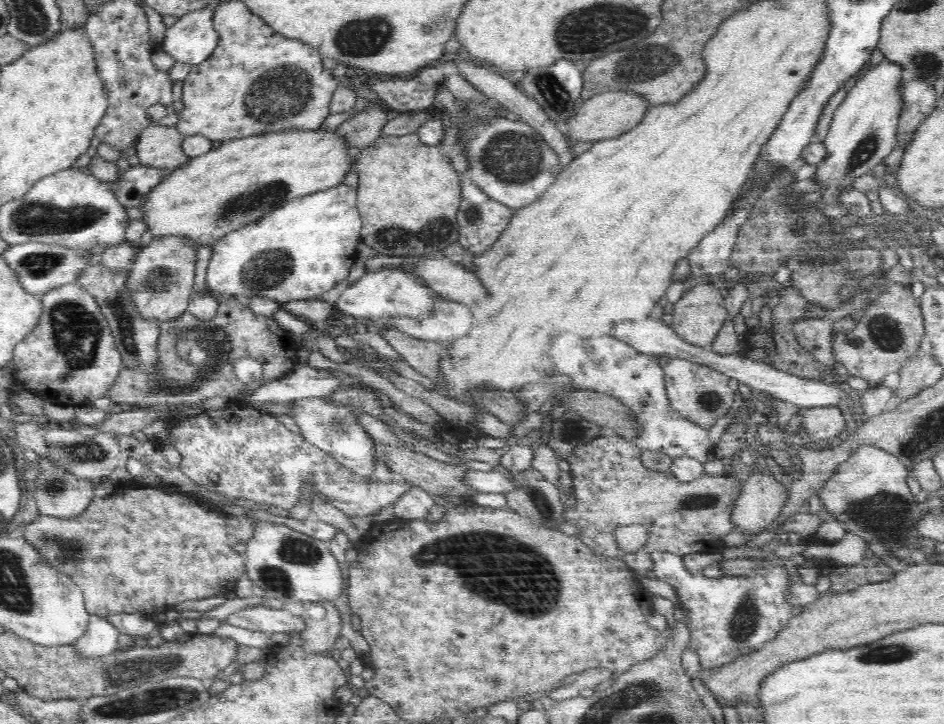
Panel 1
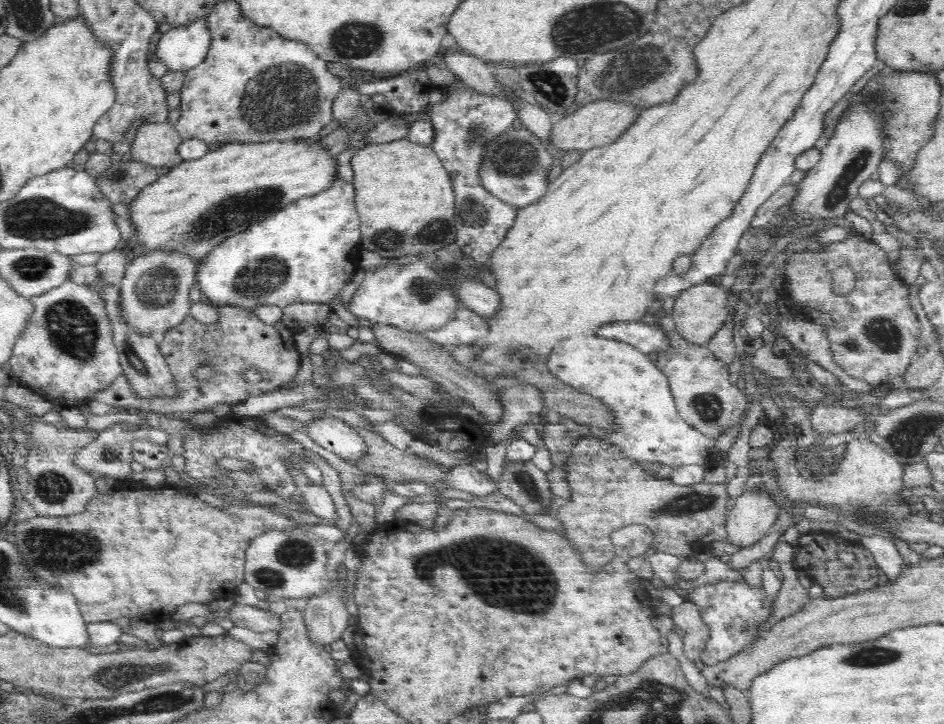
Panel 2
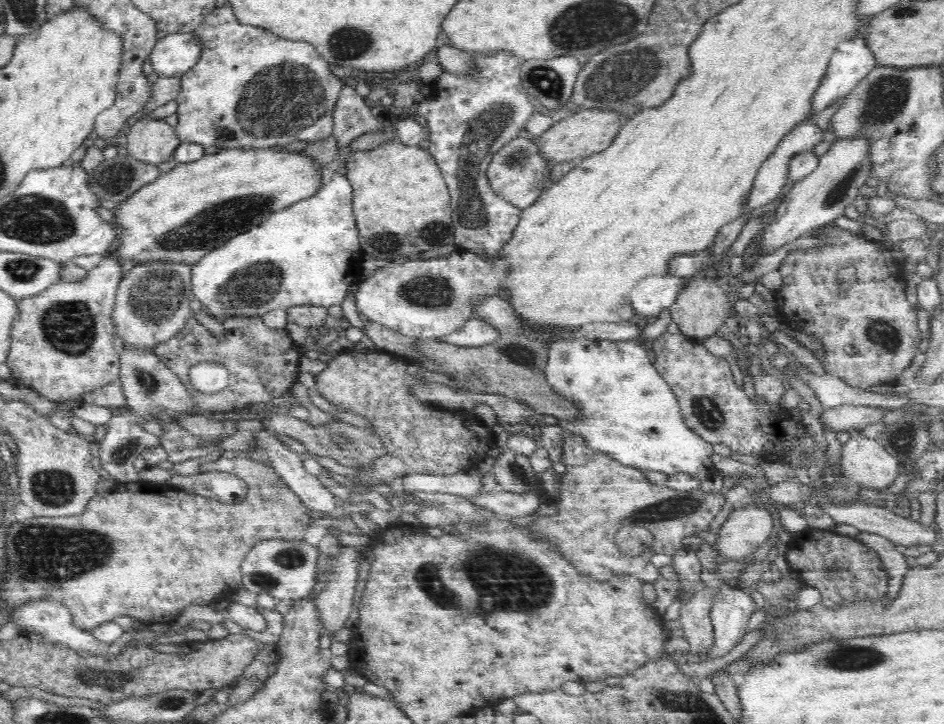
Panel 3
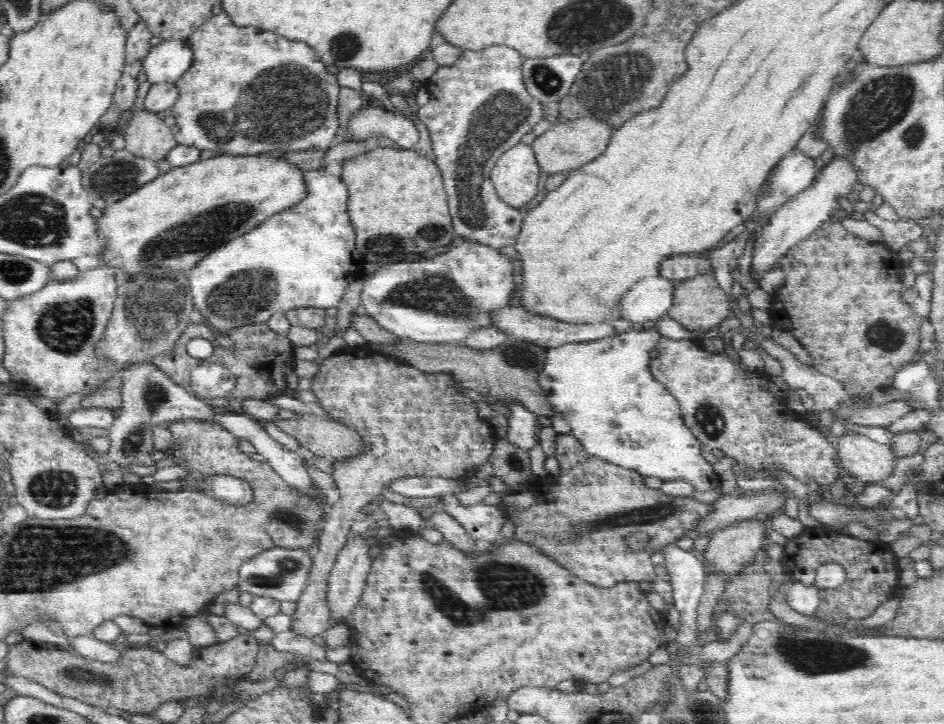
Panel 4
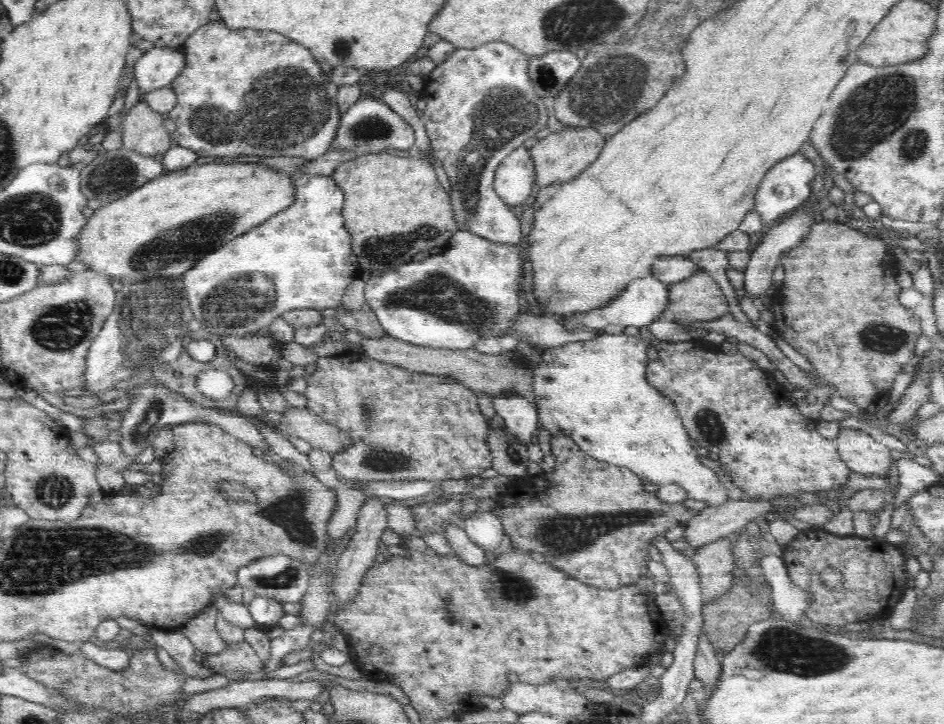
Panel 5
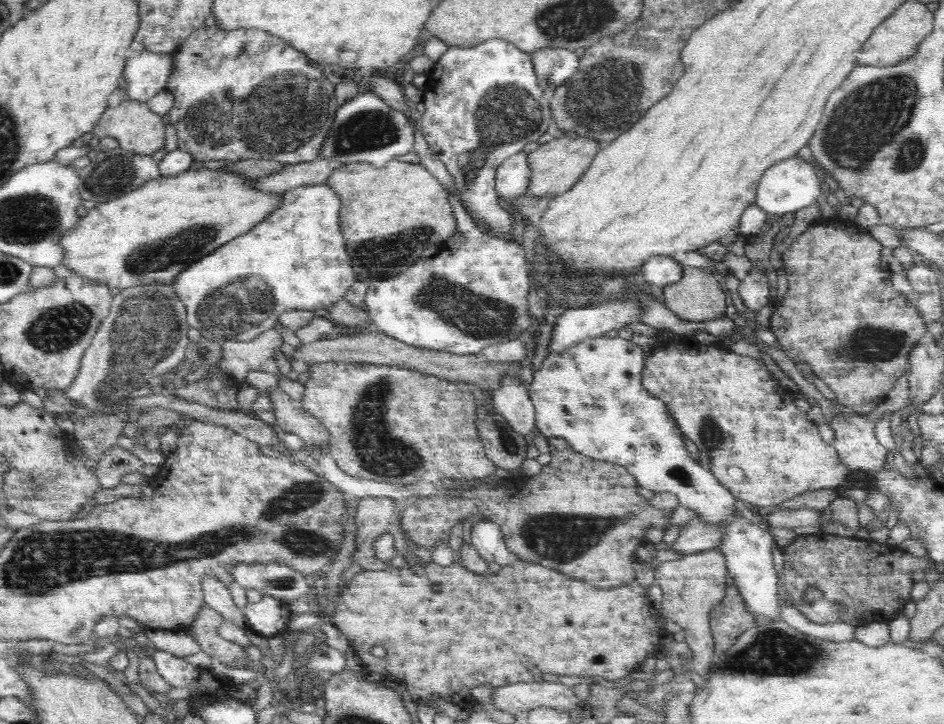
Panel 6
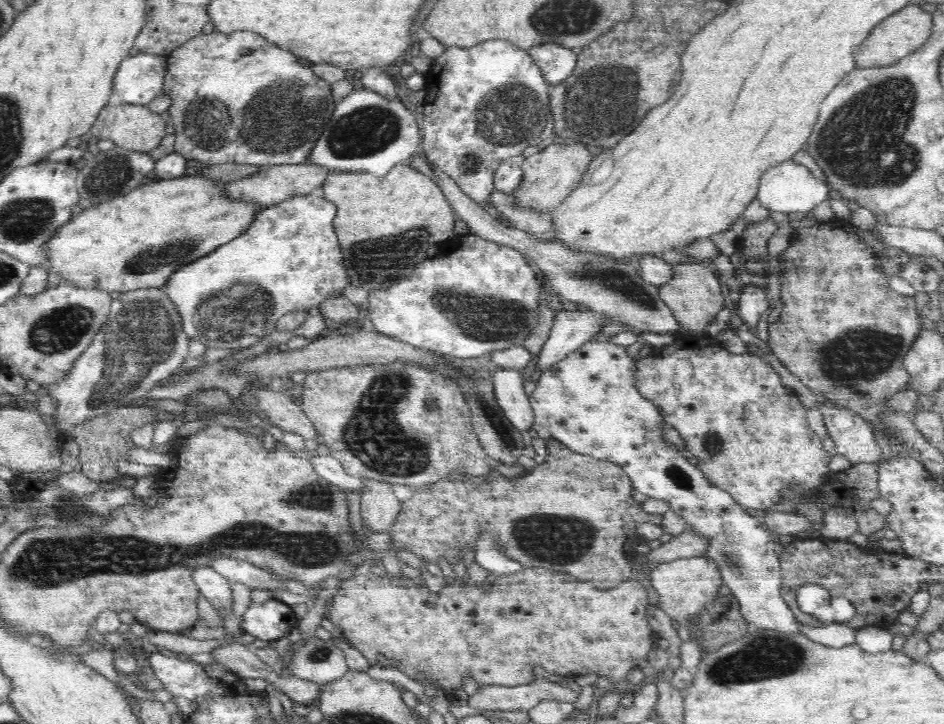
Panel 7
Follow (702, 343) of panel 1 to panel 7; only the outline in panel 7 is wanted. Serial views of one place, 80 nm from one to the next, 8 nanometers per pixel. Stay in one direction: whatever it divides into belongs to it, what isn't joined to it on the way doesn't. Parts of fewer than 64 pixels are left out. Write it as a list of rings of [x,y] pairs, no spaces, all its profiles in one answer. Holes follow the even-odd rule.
[[[696,263],[671,265],[674,272],[671,280],[658,287],[660,298],[673,312],[674,318],[679,322],[680,333],[690,334],[704,332],[706,326],[714,322],[714,318],[724,308],[724,297],[720,292],[722,280],[717,273],[710,271],[703,265]]]

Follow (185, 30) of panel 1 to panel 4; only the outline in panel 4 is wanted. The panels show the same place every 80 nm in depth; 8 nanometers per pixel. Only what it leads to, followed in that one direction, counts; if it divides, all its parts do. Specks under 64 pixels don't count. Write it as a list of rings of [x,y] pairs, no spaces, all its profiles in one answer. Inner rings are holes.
[[[166,40],[150,49],[142,69],[148,84],[175,82],[192,66],[193,58],[188,40]]]

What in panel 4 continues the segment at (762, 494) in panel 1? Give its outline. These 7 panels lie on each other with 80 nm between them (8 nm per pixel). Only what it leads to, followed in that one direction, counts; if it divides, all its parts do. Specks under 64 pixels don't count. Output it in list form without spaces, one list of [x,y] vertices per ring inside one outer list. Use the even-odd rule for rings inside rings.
[[[755,517],[750,521],[745,521],[744,523],[715,532],[712,535],[712,540],[708,542],[705,552],[699,554],[705,573],[723,572],[727,576],[728,582],[736,578],[748,561],[754,558],[758,551],[762,550],[766,538],[765,526],[766,522],[759,522]]]

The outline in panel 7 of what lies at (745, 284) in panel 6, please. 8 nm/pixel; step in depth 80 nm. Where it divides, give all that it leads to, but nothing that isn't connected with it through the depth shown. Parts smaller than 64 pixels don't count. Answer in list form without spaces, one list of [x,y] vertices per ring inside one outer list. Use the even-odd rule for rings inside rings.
[[[748,285],[744,290],[739,290],[736,295],[739,300],[736,305],[739,317],[752,330],[760,322],[762,314],[766,313],[769,308],[765,289],[766,286],[756,287]]]

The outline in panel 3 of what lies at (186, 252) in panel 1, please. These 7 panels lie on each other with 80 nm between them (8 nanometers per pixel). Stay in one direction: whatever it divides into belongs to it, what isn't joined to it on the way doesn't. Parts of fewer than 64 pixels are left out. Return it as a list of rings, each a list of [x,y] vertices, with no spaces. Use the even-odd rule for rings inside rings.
[[[148,259],[135,264],[122,278],[115,298],[115,309],[112,313],[114,338],[117,338],[123,348],[152,348],[177,334],[193,316],[190,300],[193,299],[191,282],[192,265],[183,261],[164,261]]]

